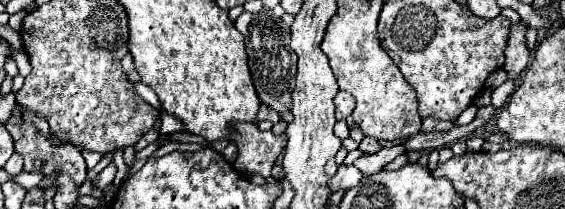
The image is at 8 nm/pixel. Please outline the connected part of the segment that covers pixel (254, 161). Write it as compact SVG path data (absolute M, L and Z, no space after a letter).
M236 123L236 125L232 125L232 129L238 133L238 135L234 135L234 143L238 145L238 151L240 151L238 159L234 161L234 169L238 169L240 173L248 173L248 175L260 173L264 179L268 179L272 165L276 163L278 155L284 149L286 137L278 137L272 131L262 133L254 123Z

